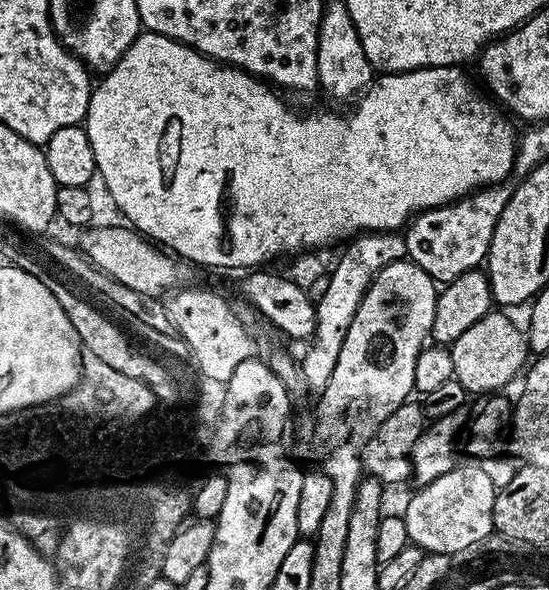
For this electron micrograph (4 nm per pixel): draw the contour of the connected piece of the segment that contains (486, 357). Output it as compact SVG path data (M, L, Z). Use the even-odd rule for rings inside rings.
M490 310L483 318L479 318L479 322L475 322L475 326L470 326L464 334L459 334L459 338L455 338L455 342L449 348L451 354L451 362L453 363L453 379L459 382L459 386L465 388L466 393L485 392L484 394L497 394L512 382L513 379L522 375L523 369L526 367L527 359L530 355L529 342L526 333L512 320L509 316L497 312L501 310Z

